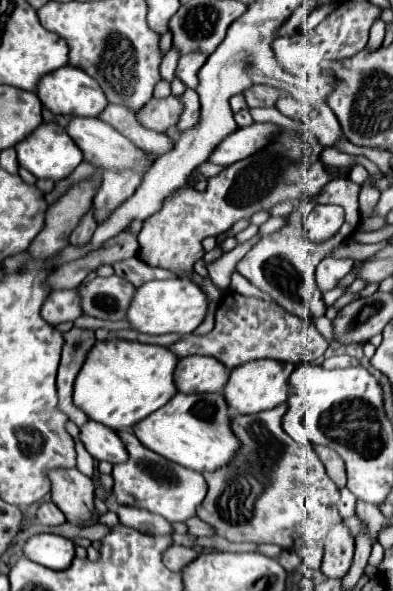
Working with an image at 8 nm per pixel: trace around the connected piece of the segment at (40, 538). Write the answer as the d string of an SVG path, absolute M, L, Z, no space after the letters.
M34 534L26 540L22 552L28 560L50 570L66 570L74 560L74 542L56 534Z

